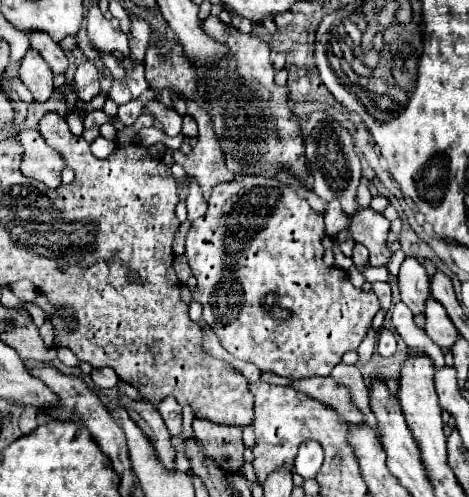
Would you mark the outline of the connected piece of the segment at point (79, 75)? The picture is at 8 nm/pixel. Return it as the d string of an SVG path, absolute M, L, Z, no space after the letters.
M84 61L78 65L76 75L74 75L74 83L78 87L78 97L82 101L92 101L98 93L100 93L100 85L98 85L98 69L90 63Z

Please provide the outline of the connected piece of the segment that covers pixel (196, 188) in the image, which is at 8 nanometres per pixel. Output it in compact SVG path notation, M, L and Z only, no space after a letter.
M188 175L188 181L190 181L190 191L188 191L188 197L186 197L186 207L188 207L188 219L194 221L198 217L202 217L206 213L206 199L202 197L202 189L200 185Z

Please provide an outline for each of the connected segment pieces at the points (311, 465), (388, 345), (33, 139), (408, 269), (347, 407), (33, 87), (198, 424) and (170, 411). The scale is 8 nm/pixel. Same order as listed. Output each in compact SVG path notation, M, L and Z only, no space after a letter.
M308 439L308 441L302 441L298 455L294 459L294 467L296 467L296 473L302 475L304 479L314 479L318 469L322 467L322 461L324 461L322 447L316 441Z
M382 329L382 331L380 331L376 351L378 351L382 357L390 357L390 355L396 353L396 339L394 339L394 333L392 333L390 329Z
M34 129L22 131L16 139L24 145L26 151L22 157L22 175L50 185L50 189L60 187L60 173L66 167L64 157L56 149L48 147L42 135Z
M414 257L404 259L398 273L398 287L400 287L402 301L410 307L410 311L414 315L422 315L424 301L428 301L430 297L430 281L426 269Z
M312 377L312 379L296 379L292 383L294 389L302 389L306 395L332 405L338 415L346 417L352 425L364 425L366 419L362 415L362 411L352 403L352 395L350 389L336 383L332 377Z
M30 49L20 63L20 79L32 91L36 101L42 103L50 99L54 91L52 77L54 73L48 69L48 63L40 57L40 53L36 53L36 49Z
M194 419L192 427L204 457L212 457L212 461L216 461L224 471L230 473L242 471L244 441L240 427L216 425L206 419Z
M168 397L164 399L160 405L158 405L158 411L170 431L170 435L178 435L180 429L182 429L182 407L176 405L176 399L174 397Z

